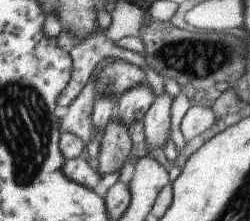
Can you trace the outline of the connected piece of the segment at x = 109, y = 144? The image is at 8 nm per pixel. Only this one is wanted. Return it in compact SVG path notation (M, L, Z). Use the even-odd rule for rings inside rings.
M110 118L100 144L100 155L97 160L97 170L100 174L110 174L120 170L132 154L132 139L128 126Z

